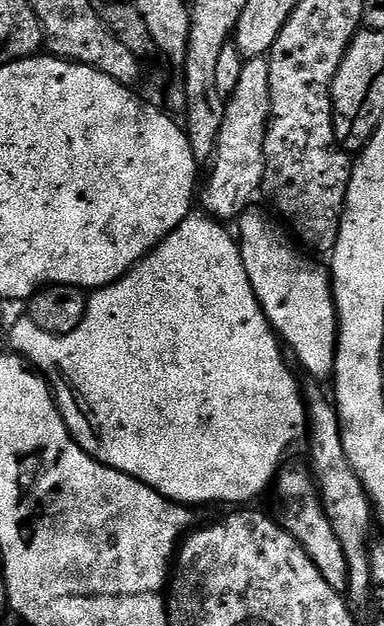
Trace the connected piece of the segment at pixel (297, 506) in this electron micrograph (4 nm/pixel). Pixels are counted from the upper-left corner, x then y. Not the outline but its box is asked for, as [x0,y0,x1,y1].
[275,464,348,593]

